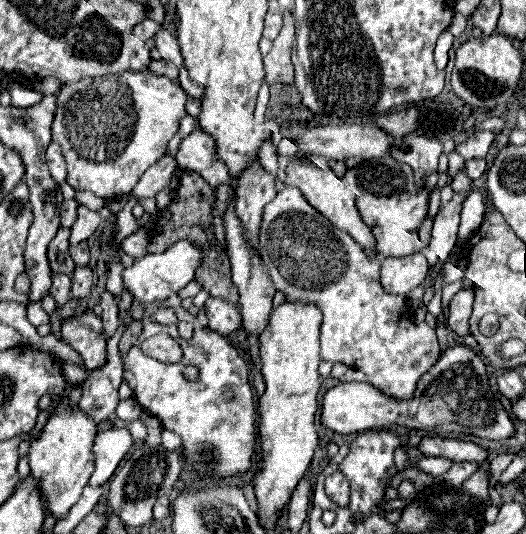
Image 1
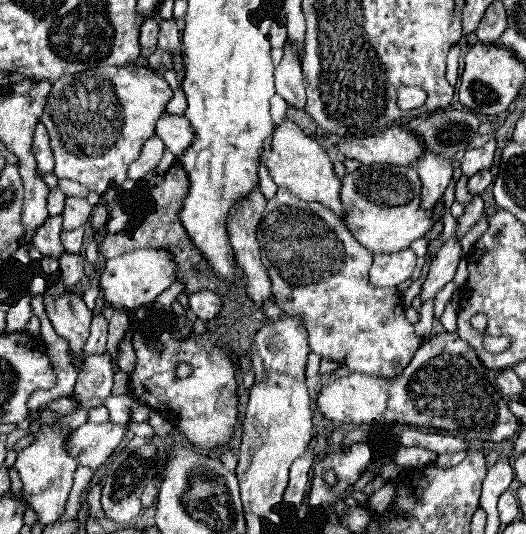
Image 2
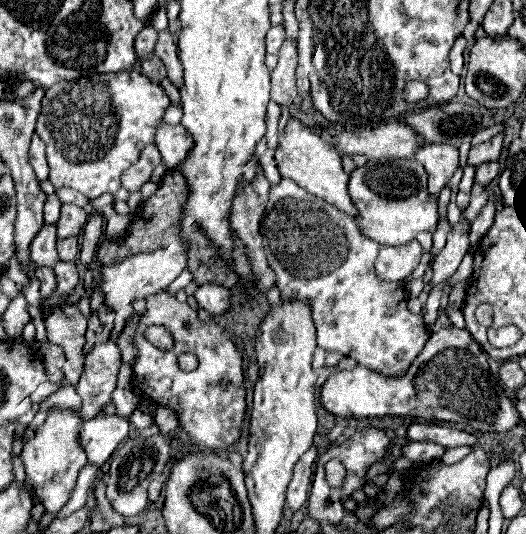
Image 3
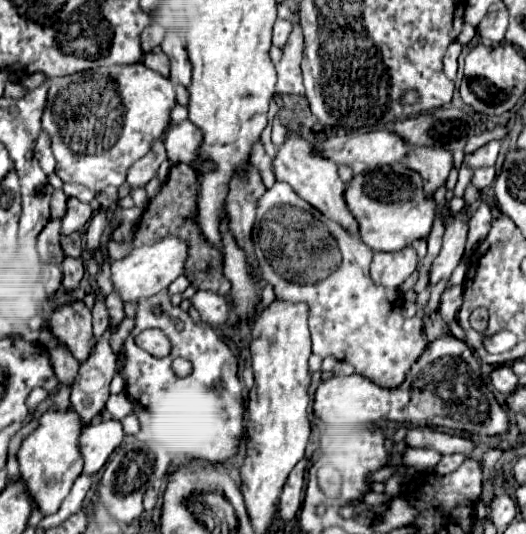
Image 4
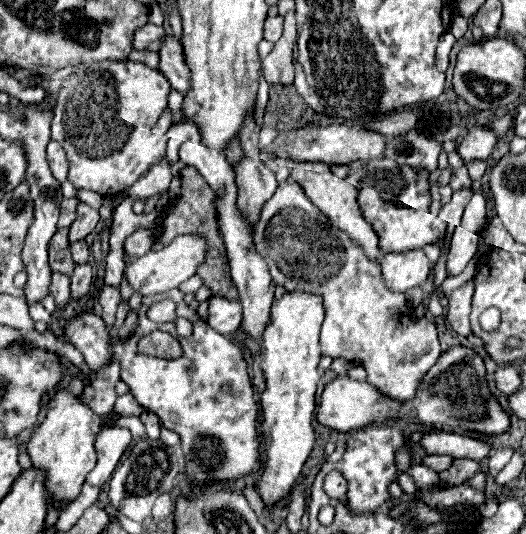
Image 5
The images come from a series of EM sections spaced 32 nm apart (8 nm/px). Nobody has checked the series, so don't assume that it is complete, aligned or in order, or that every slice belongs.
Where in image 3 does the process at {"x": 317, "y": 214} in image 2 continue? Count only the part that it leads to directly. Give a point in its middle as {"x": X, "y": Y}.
{"x": 320, "y": 258}

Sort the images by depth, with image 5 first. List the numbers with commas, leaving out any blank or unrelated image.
5, 1, 4, 3, 2

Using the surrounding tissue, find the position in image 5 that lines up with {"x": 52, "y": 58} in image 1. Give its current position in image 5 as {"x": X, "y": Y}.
{"x": 33, "y": 47}

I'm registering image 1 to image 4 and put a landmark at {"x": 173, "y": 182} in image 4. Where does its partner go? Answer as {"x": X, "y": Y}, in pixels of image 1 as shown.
{"x": 183, "y": 189}

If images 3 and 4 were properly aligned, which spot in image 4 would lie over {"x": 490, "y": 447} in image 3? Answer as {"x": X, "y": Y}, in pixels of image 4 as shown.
{"x": 485, "y": 454}

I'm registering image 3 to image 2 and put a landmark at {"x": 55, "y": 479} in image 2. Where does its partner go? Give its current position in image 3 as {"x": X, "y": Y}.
{"x": 60, "y": 472}

